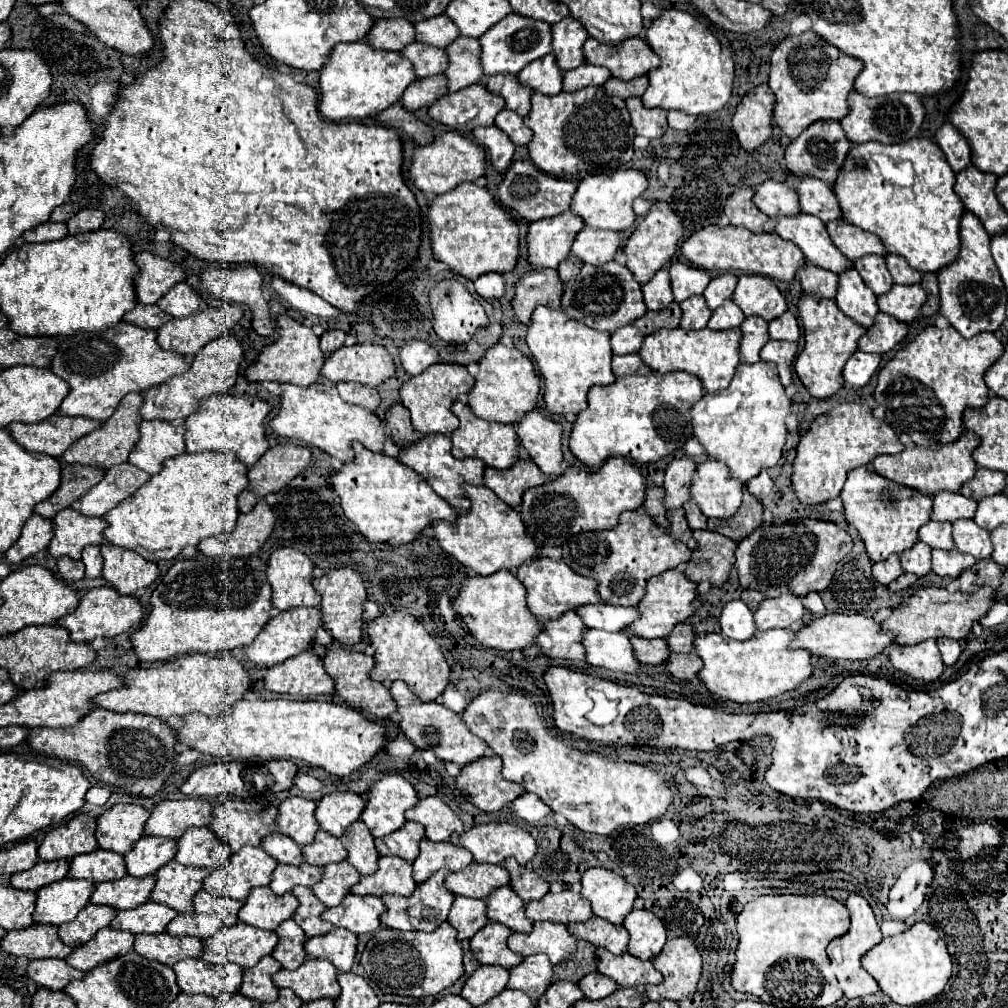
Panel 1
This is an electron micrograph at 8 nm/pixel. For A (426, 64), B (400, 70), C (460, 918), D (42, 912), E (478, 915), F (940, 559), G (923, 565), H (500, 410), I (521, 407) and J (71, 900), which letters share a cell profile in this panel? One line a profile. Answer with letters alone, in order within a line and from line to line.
A
B
C E
D J
F
G
H I

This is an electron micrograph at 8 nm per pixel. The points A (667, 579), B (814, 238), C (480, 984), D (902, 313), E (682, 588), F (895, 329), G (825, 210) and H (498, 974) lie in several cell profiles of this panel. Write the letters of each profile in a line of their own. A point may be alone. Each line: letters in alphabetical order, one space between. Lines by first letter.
A E
B
C H
D
F
G

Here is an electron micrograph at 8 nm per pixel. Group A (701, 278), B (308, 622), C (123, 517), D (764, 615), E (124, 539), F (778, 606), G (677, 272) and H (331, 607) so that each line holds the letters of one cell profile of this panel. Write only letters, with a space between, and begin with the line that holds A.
A G
B
C E
D F
H

